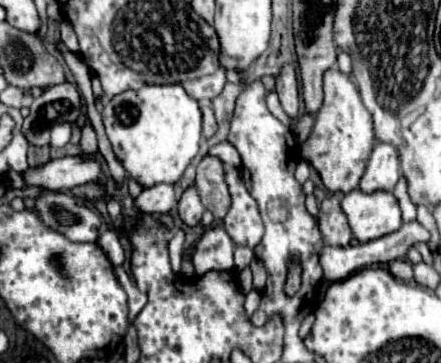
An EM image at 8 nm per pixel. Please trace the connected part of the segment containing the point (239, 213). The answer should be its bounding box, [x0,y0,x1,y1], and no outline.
[223,166,263,248]

